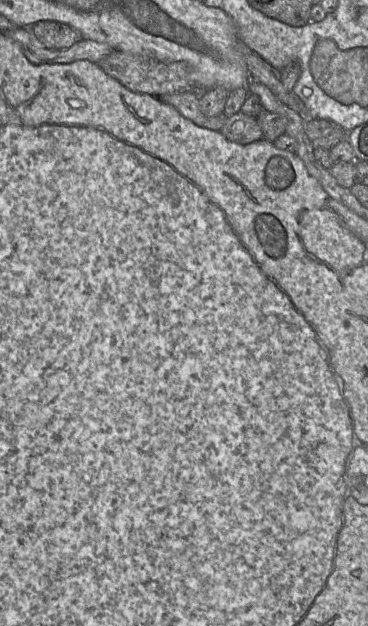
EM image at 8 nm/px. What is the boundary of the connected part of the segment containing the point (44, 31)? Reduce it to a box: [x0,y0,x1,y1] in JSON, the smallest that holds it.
[29,21,83,50]

